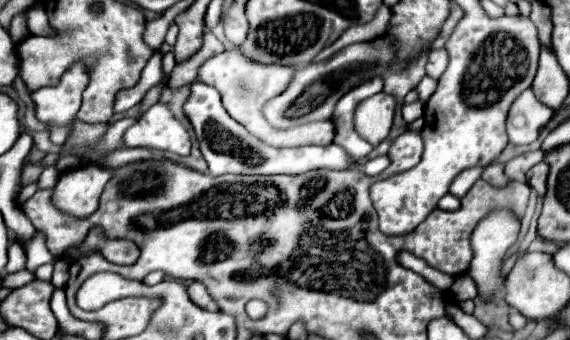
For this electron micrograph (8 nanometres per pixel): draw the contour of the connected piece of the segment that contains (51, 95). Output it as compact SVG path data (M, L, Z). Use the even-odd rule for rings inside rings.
M74 64L56 86L40 88L32 94L36 118L48 125L50 140L56 145L63 145L68 140L70 125L80 108L80 94L86 88L86 78L86 70L80 64Z

